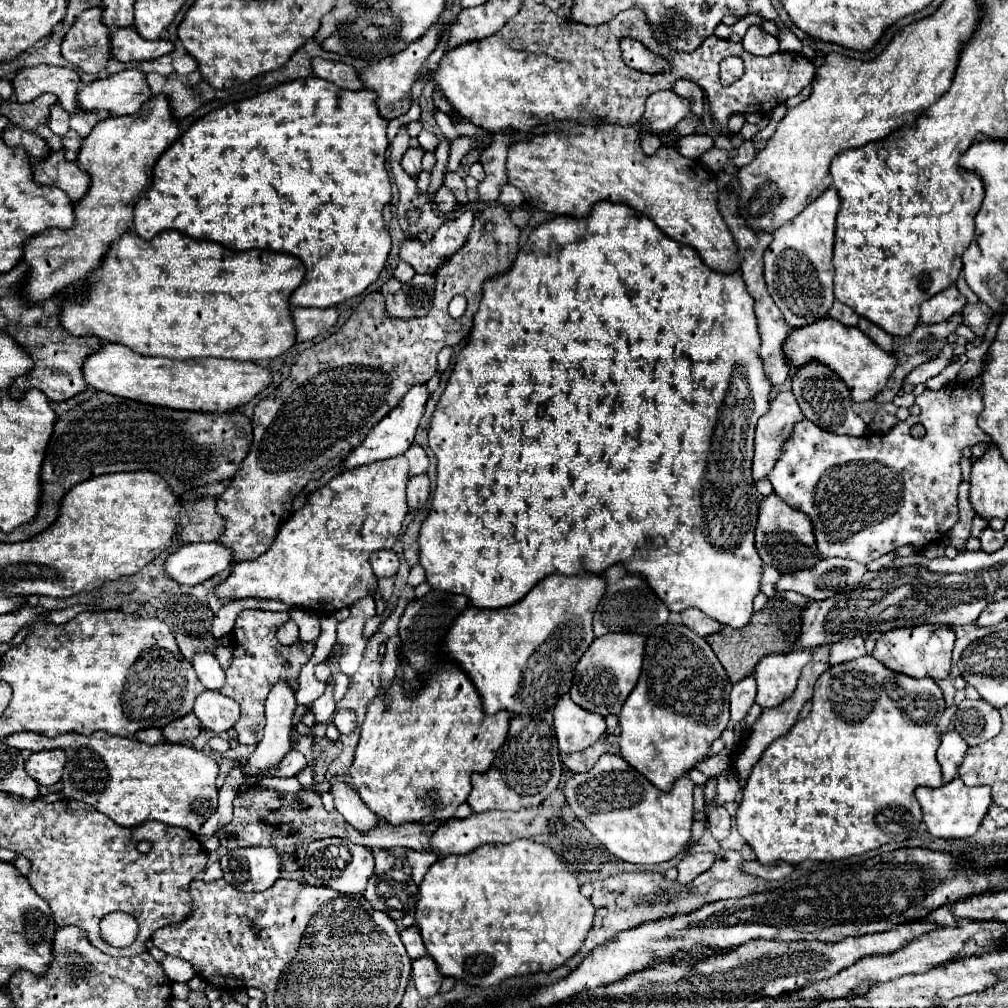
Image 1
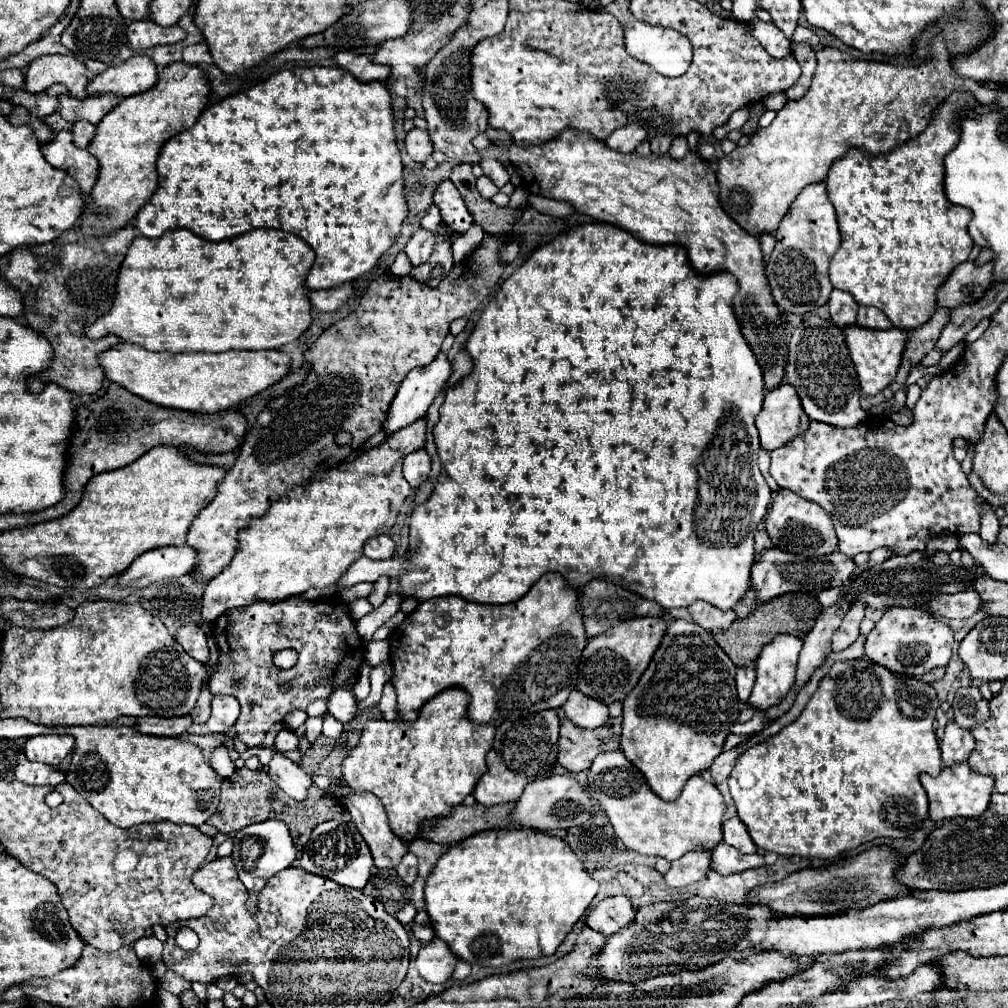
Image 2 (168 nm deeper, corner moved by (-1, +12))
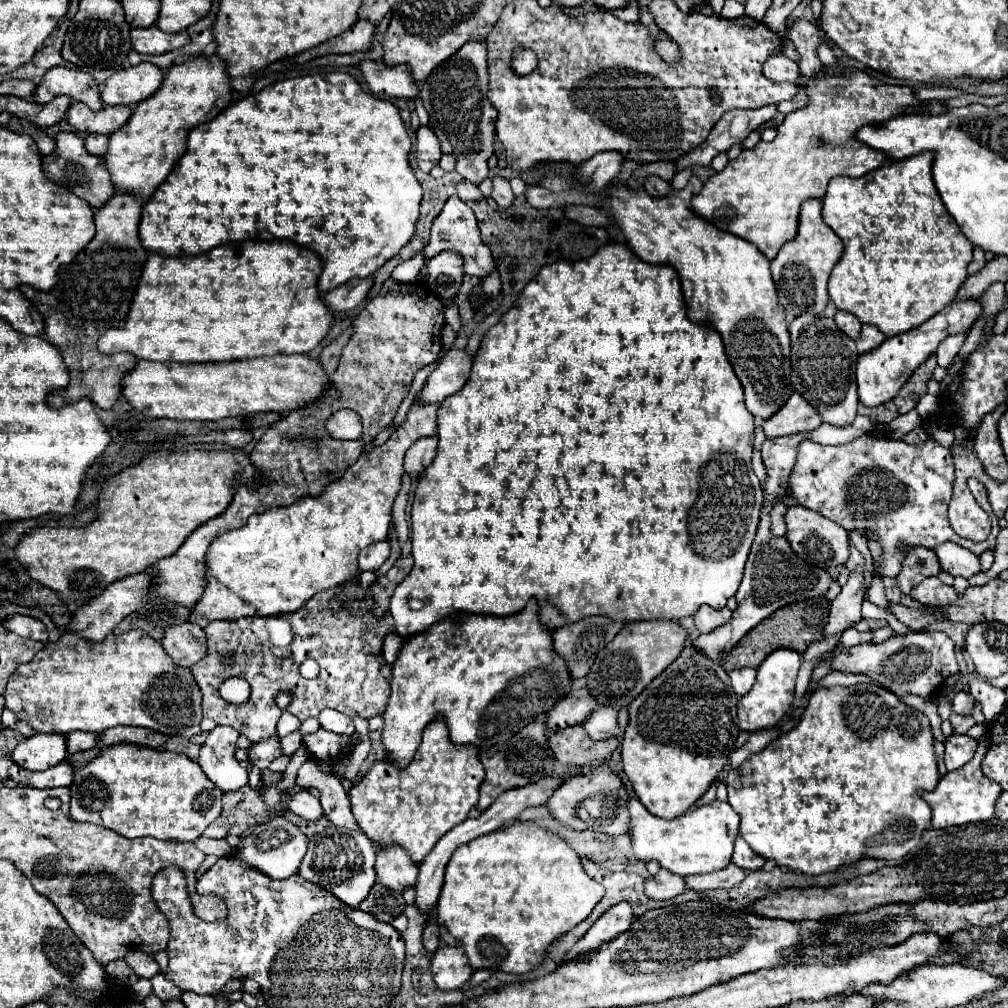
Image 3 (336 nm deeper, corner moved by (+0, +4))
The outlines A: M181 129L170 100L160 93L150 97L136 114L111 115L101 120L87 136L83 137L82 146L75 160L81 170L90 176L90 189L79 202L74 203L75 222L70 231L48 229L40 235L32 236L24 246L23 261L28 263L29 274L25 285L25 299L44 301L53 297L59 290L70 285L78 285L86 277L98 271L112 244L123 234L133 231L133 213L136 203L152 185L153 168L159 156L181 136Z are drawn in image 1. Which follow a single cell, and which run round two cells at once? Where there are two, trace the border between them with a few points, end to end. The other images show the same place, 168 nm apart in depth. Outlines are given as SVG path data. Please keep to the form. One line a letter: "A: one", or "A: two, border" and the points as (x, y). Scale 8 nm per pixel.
A: one

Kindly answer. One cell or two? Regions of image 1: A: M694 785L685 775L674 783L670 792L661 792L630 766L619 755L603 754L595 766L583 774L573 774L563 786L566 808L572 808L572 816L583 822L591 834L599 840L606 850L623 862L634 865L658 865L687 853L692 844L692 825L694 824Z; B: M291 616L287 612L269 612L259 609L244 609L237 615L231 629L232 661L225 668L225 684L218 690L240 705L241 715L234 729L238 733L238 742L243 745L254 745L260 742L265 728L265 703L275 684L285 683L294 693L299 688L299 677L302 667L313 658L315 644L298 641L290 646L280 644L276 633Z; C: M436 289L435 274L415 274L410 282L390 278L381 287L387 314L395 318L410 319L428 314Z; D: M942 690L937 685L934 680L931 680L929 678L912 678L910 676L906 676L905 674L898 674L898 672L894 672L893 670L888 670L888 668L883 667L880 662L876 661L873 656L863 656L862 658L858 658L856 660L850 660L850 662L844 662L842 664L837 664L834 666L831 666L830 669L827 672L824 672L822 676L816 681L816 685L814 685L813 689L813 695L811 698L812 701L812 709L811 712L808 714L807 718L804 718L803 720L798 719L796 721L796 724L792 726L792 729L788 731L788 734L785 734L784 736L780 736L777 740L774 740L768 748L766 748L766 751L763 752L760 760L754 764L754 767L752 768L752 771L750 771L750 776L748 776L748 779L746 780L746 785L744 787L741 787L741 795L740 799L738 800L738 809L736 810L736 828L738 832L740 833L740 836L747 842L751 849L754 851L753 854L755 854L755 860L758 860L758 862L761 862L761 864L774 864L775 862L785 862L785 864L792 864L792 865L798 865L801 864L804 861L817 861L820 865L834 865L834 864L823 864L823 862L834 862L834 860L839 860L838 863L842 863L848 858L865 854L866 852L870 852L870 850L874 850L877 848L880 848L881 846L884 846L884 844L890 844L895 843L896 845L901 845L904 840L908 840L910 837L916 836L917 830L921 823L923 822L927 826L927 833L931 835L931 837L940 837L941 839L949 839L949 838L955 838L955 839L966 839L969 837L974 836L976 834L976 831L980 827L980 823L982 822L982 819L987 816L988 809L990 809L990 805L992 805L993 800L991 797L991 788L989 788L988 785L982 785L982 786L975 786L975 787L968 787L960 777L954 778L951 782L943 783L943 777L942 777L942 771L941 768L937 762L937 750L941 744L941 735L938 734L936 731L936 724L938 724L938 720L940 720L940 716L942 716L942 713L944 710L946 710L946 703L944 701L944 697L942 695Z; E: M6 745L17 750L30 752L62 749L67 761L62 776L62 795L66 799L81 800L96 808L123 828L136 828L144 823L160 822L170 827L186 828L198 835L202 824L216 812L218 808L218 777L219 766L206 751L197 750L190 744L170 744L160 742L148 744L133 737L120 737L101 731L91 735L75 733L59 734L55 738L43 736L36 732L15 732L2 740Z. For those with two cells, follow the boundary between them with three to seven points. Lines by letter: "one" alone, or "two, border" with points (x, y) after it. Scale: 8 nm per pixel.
A: one
B: one
C: one
D: two, border (943, 784), (939, 786), (919, 785), (914, 790), (915, 797), (921, 808), (923, 821)
E: one

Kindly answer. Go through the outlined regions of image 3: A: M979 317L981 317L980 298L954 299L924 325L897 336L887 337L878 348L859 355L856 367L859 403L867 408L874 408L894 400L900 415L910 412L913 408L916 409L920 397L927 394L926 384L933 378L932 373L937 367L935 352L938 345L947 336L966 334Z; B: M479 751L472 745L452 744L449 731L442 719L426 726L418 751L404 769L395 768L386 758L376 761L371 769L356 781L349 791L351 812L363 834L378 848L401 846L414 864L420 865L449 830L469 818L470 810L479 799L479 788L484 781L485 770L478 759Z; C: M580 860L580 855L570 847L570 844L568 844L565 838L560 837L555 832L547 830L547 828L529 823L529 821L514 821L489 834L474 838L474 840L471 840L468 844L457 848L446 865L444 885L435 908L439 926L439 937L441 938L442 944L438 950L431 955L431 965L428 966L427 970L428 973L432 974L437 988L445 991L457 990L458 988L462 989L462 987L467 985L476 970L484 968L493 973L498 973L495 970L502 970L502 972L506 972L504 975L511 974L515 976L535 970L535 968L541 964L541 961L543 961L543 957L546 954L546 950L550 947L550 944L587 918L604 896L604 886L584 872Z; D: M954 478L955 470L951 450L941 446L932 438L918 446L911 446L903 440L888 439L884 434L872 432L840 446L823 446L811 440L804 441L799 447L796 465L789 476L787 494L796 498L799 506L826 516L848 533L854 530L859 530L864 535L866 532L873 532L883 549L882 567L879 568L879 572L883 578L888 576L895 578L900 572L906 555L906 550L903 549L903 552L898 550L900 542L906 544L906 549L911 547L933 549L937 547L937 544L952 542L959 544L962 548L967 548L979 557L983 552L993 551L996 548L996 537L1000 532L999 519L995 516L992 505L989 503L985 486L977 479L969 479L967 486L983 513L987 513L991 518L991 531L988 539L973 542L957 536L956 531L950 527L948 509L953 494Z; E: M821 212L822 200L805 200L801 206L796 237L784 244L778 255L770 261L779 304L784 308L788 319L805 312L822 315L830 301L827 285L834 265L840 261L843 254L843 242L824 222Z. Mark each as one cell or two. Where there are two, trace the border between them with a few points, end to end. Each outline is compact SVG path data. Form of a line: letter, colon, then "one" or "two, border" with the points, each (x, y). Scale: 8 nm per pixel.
A: two, border (934, 355), (932, 354), (907, 378), (893, 399)
B: one
C: two, border (442, 944), (459, 946), (463, 950), (468, 963), (475, 970)
D: one
E: one

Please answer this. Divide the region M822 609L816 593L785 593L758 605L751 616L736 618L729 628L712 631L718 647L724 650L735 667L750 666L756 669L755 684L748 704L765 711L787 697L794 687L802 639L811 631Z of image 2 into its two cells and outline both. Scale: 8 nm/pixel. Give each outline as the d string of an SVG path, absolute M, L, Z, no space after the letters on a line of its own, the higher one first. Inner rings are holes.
M792 592L772 598L752 612L747 618L736 618L727 629L712 631L712 636L718 647L724 650L735 667L755 667L757 658L766 644L769 644L778 634L790 634L804 639L811 631L817 617L822 612L822 604L817 601L816 593Z
M778 634L769 644L764 646L756 661L756 679L748 704L760 711L765 711L767 708L779 704L787 697L789 691L794 687L802 644L802 639L797 638L797 636Z

